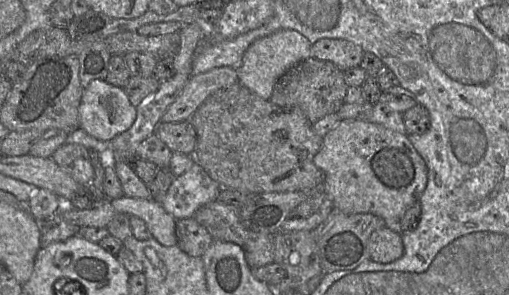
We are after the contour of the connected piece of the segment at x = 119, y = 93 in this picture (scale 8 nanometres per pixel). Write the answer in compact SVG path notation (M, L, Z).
M96 79L83 91L79 125L92 137L111 141L132 126L136 113L123 88Z

